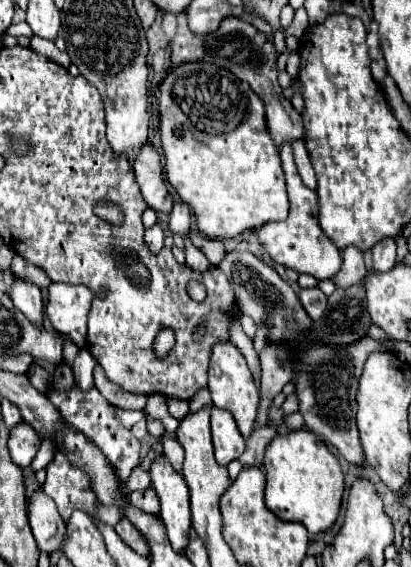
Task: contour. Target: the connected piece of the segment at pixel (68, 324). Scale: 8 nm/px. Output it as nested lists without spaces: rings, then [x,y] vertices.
[[[51,283],[49,285],[49,323],[63,335],[69,335],[79,347],[87,337],[87,315],[91,309],[93,293],[83,285]]]

